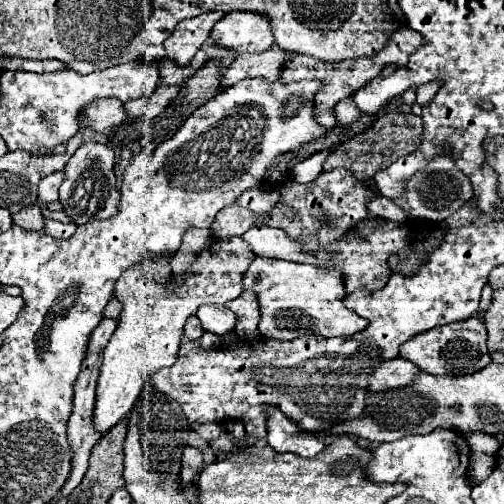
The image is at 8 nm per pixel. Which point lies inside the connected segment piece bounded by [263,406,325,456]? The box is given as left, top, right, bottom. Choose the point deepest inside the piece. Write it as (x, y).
(283, 435)

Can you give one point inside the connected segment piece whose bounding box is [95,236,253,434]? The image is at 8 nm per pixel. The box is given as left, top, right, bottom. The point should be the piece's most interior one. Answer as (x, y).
(151, 323)

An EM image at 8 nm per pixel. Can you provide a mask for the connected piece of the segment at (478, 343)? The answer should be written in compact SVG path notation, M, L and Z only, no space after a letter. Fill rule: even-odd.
M469 318L467 322L455 322L447 326L437 326L423 334L417 334L415 338L411 338L411 342L403 344L403 350L399 356L413 362L427 374L449 376L449 378L475 374L491 364L491 356L487 352L487 330L479 318Z

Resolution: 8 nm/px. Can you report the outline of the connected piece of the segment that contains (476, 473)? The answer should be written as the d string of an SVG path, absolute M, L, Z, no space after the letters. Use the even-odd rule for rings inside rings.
M473 452L471 454L469 476L475 482L483 482L493 470L495 470L495 456L487 456L487 454L481 454L481 452Z

